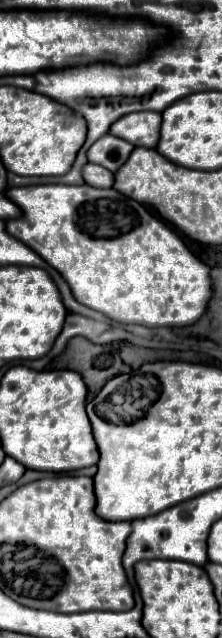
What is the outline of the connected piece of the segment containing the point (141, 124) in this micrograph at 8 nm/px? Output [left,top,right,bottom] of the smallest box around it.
[108,112,162,148]

